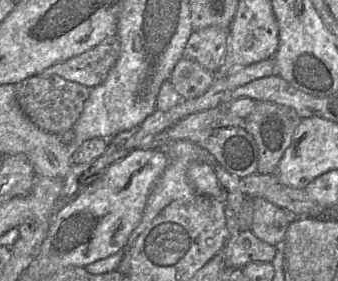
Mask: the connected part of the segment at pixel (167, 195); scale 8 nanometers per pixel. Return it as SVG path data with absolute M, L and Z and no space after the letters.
M172 140L158 147L158 150L160 150L166 155L168 159L168 164L149 194L141 222L130 234L127 247L132 246L134 244L136 239L148 228L151 222L168 205L180 198L196 193L187 175L188 169L191 164L195 162L203 162L210 164L214 167L217 165L217 162L207 150L189 141Z

